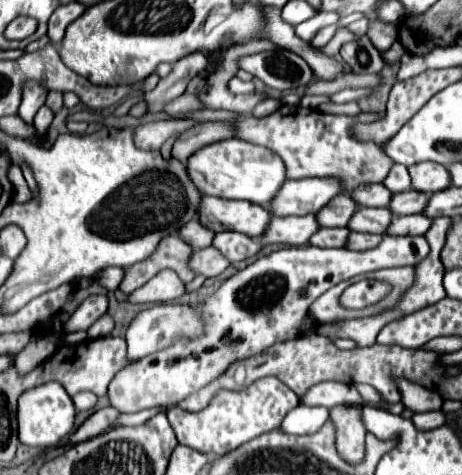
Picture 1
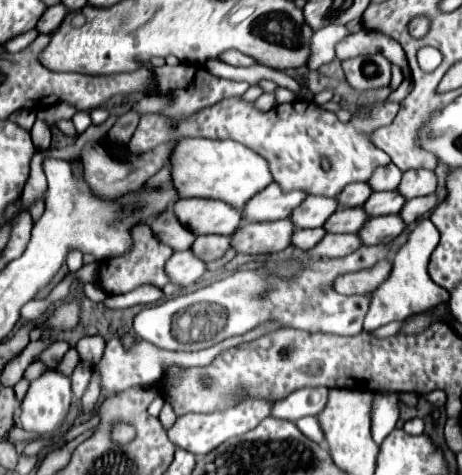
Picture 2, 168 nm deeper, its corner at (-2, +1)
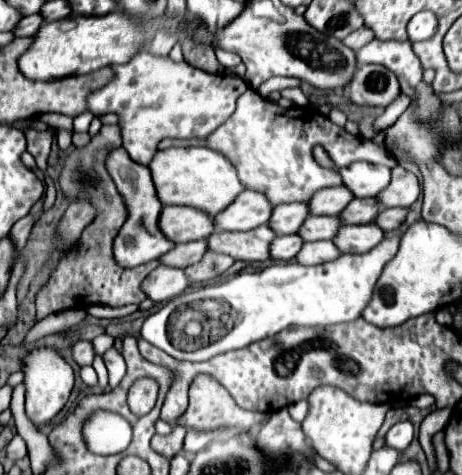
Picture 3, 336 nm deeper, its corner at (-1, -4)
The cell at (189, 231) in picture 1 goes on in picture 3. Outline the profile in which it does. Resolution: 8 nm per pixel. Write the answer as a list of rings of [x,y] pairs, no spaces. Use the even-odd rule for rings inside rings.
[[[117,148],[109,154],[107,168],[109,168],[109,174],[111,174],[117,190],[121,192],[121,196],[125,200],[125,206],[127,206],[127,220],[121,226],[121,230],[113,242],[113,254],[115,254],[117,264],[123,268],[135,268],[135,266],[141,266],[145,262],[157,260],[159,256],[169,252],[169,248],[173,248],[175,244],[169,242],[157,226],[159,212],[161,212],[163,204],[157,200],[157,192],[155,192],[149,168],[133,162],[123,148]]]

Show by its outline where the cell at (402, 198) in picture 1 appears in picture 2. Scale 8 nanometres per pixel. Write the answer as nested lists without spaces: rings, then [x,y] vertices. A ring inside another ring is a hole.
[[[388,191],[388,193],[374,193],[370,195],[370,203],[366,203],[366,211],[370,215],[392,215],[398,213],[404,207],[406,199],[398,191]]]

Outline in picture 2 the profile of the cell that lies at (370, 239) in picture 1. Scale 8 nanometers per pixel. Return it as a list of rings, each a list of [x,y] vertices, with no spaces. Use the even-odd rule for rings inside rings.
[[[328,233],[326,239],[322,239],[322,243],[318,243],[318,247],[314,247],[314,251],[308,251],[308,253],[336,259],[336,257],[344,257],[344,255],[354,253],[362,245],[364,243],[358,235],[332,235],[332,233]]]

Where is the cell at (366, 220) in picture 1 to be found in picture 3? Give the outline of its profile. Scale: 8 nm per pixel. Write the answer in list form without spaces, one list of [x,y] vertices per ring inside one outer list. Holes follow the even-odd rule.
[[[309,216],[305,224],[297,230],[297,234],[305,242],[315,242],[315,240],[333,240],[341,226],[341,220],[337,216]]]

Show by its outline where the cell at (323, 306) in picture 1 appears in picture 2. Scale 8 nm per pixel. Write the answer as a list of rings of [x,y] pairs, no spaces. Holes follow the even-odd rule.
[[[382,259],[370,269],[338,275],[334,289],[340,295],[372,295],[392,273],[392,259]]]

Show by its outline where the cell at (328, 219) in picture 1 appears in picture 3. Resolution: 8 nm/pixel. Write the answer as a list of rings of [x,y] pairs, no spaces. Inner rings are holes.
[[[279,204],[273,208],[267,224],[275,234],[295,234],[307,216],[309,208],[305,204]]]

